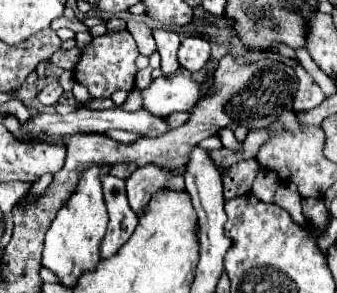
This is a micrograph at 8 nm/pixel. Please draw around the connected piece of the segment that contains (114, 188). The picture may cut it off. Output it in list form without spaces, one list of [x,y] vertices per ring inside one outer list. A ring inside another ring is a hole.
[[[105,175],[103,191],[105,191],[105,205],[109,209],[109,227],[107,227],[107,235],[103,237],[103,243],[101,243],[101,255],[111,257],[135,231],[137,215],[129,207],[123,179]]]

